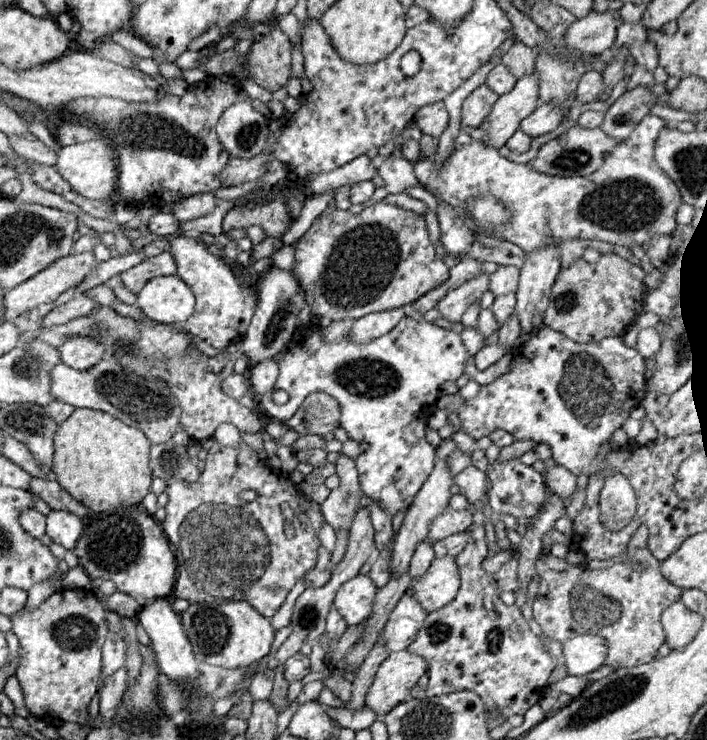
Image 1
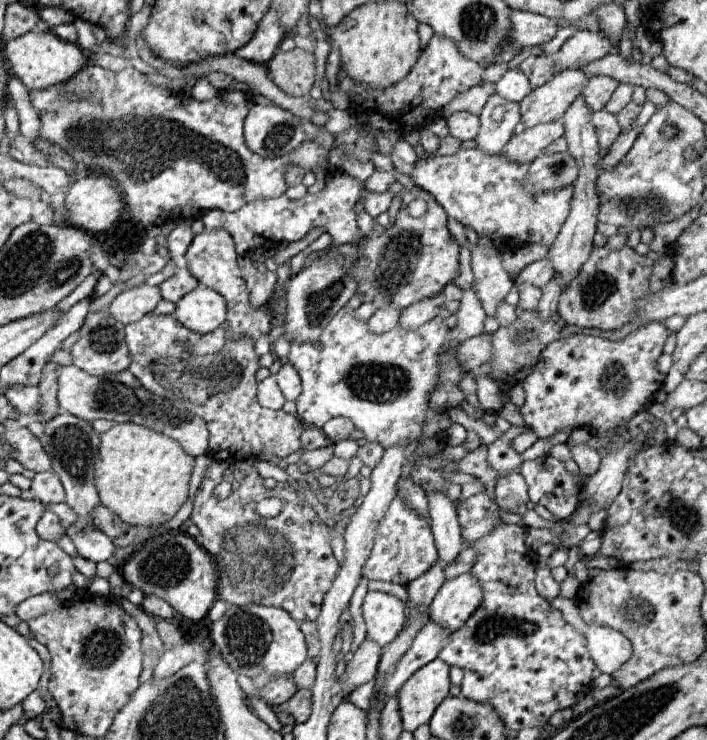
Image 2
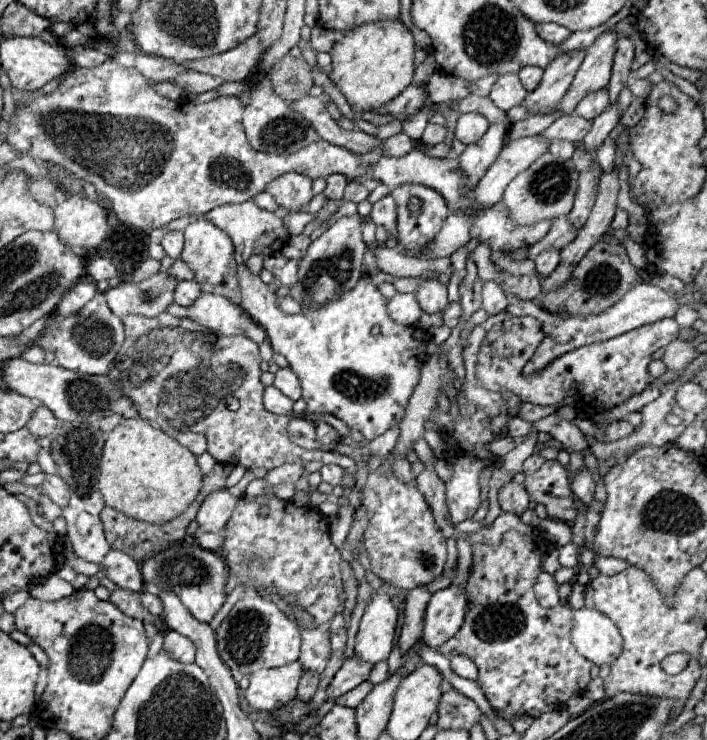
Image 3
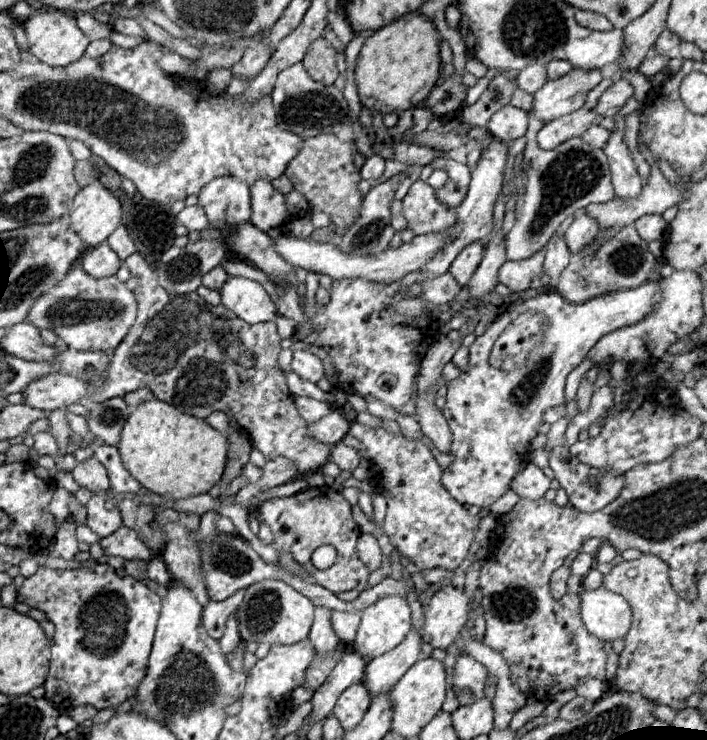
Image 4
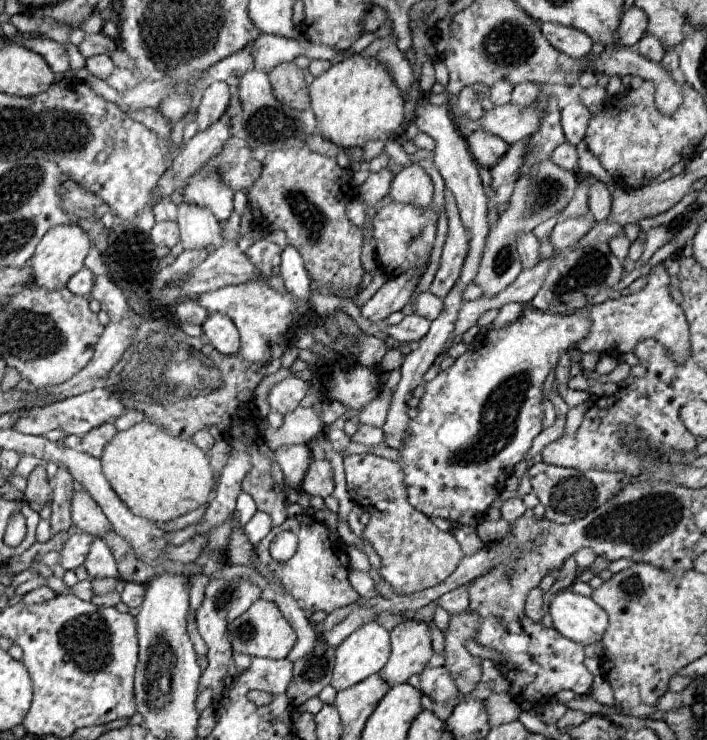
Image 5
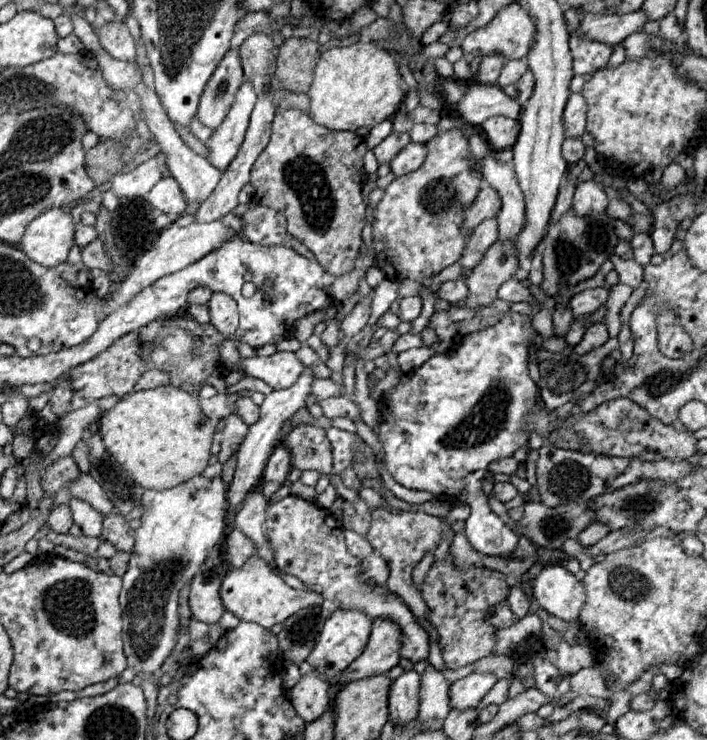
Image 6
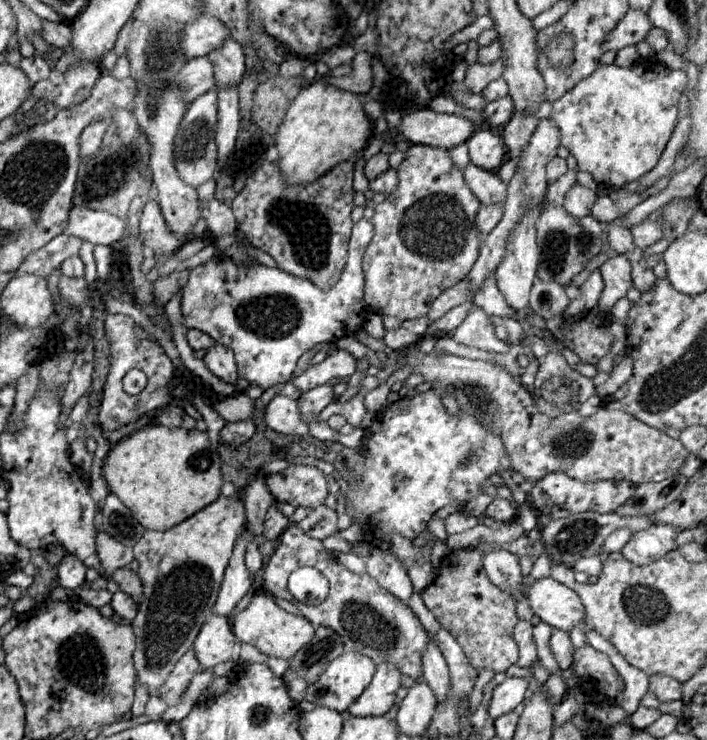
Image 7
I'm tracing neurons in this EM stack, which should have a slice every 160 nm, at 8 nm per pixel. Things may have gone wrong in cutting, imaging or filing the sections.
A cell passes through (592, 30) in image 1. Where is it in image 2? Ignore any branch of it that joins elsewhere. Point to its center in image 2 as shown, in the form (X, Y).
(585, 47)

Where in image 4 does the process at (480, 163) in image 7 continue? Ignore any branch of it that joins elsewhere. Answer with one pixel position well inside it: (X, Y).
(510, 124)

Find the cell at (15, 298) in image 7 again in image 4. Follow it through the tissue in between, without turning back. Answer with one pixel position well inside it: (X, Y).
(97, 213)

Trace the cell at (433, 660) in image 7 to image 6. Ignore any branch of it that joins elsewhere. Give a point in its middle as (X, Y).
(434, 692)

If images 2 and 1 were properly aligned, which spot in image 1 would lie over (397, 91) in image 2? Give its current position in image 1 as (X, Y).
(374, 86)

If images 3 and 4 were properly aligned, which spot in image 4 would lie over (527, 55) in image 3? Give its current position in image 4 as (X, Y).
(558, 40)

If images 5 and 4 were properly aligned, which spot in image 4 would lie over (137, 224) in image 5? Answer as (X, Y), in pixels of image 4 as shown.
(164, 200)

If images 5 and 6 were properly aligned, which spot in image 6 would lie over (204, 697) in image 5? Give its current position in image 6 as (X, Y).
(190, 665)

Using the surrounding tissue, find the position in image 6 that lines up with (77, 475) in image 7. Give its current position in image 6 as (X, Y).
(75, 431)

